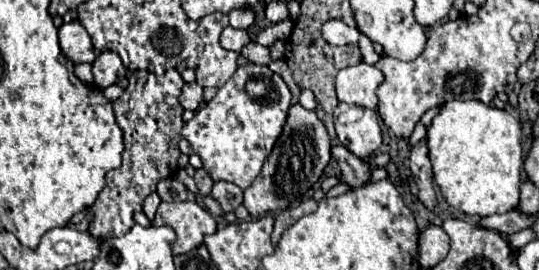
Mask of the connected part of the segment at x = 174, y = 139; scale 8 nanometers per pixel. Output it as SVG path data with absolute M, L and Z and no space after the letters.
M170 69L160 77L148 71L134 71L122 97L114 101L116 121L124 131L126 149L122 153L120 169L106 173L106 187L90 207L92 221L88 233L92 233L92 237L108 239L128 233L135 224L134 213L142 209L146 195L156 189L160 179L172 177L178 171L180 153L176 153L176 149L180 143L180 131L184 127L184 109L178 103L182 85L184 79L176 69Z

